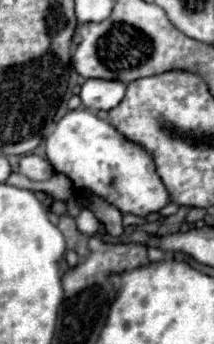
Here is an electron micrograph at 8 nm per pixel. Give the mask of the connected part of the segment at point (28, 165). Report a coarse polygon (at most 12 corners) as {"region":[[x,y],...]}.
{"region":[[26,154],[20,172],[30,180],[42,182],[54,176],[48,160]]}

